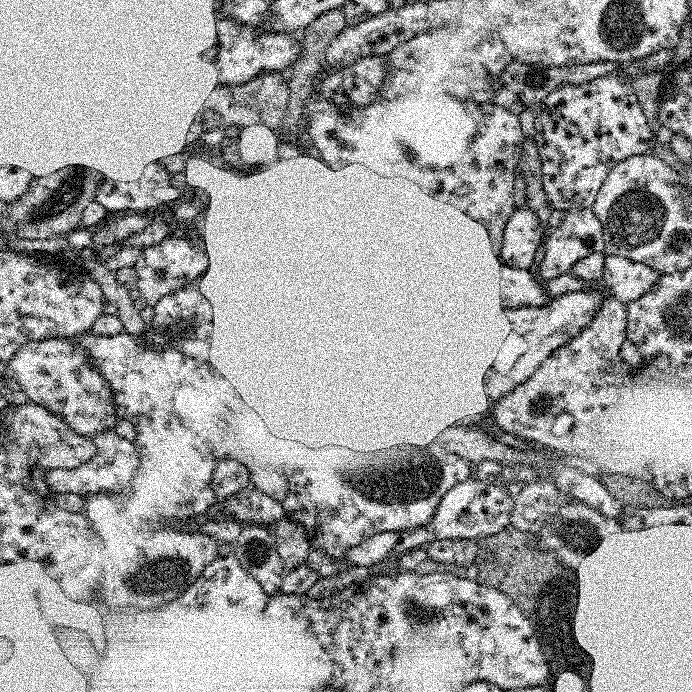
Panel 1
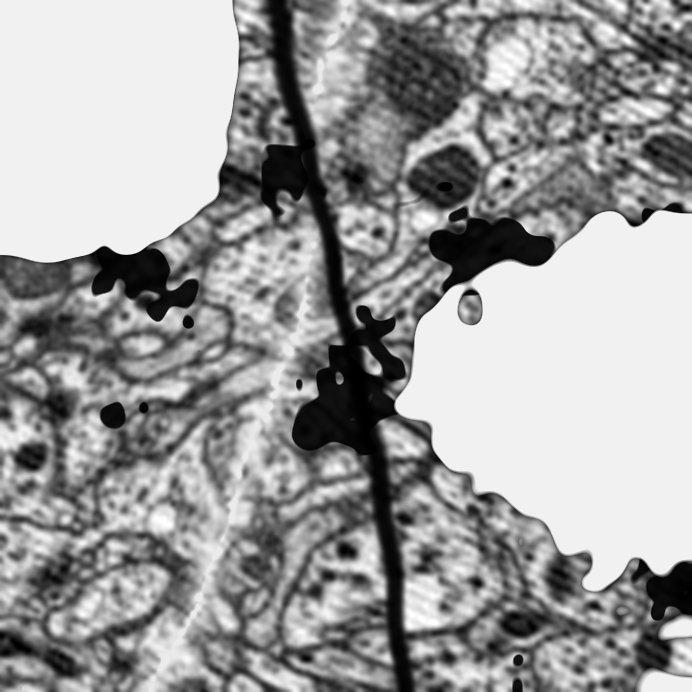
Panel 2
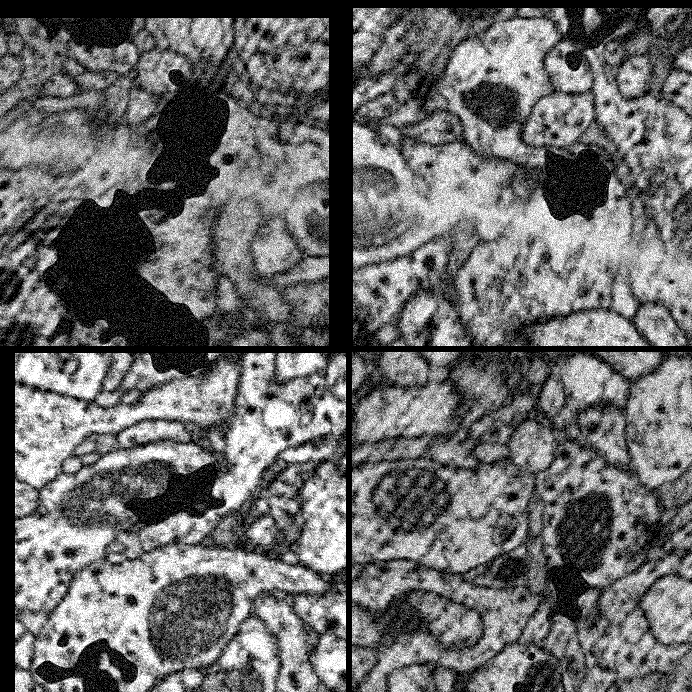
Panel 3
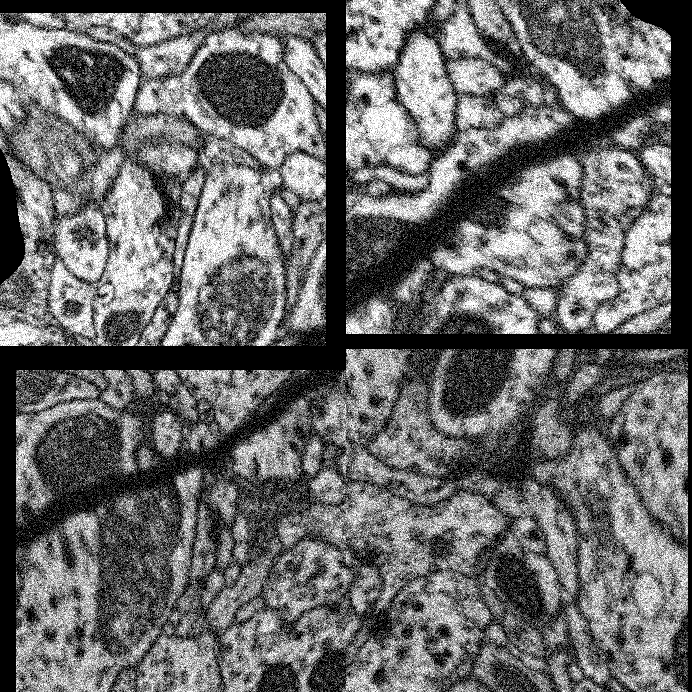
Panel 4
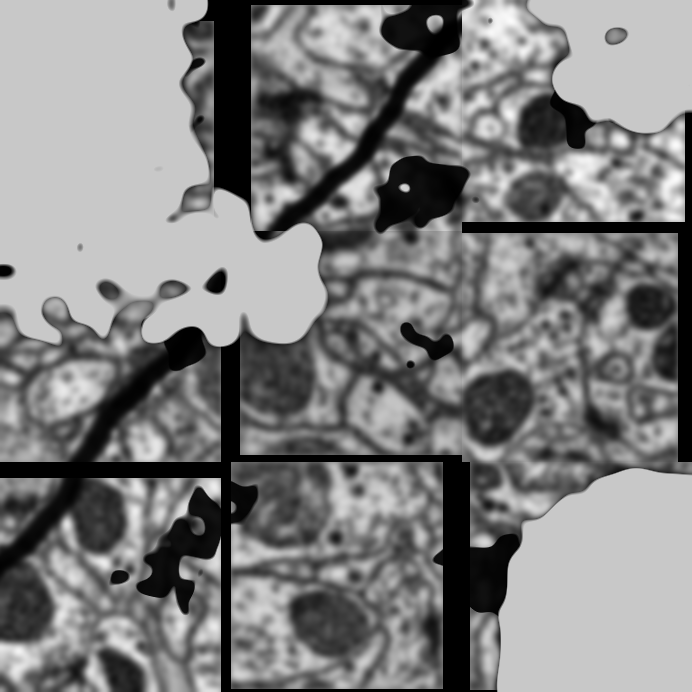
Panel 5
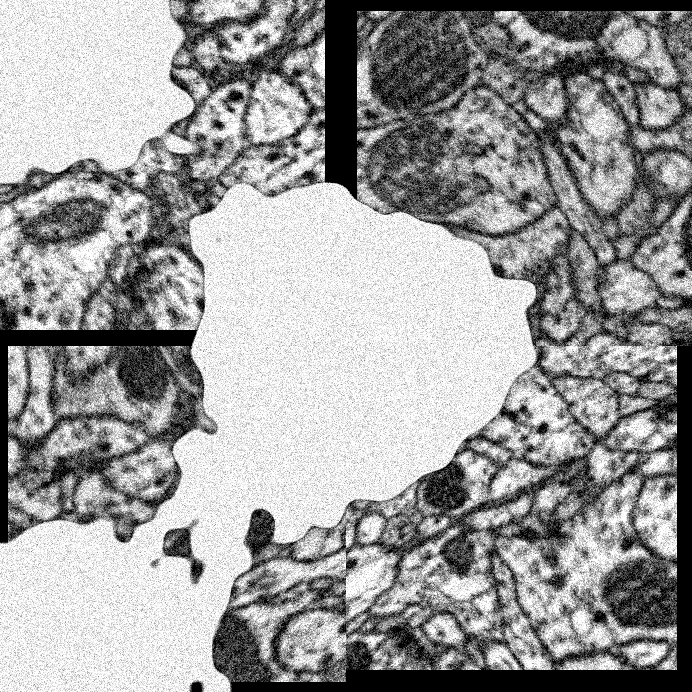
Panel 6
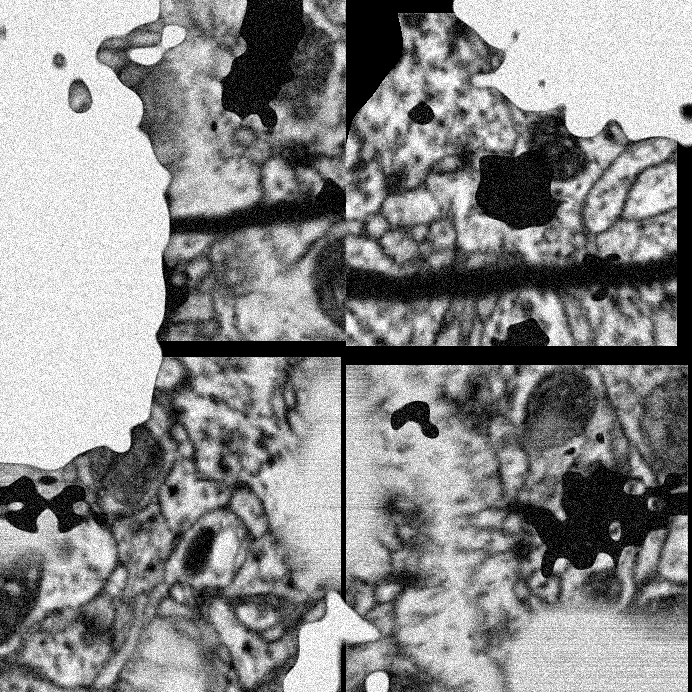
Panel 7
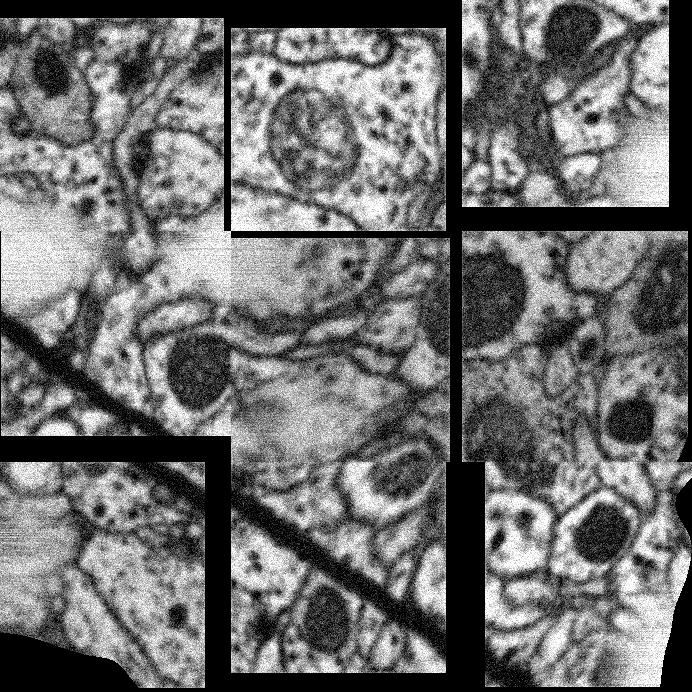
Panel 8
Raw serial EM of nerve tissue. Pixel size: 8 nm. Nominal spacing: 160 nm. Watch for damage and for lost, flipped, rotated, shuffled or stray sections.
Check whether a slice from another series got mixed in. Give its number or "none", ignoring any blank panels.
none

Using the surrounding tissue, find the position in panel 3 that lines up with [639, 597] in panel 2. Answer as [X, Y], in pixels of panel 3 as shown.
[649, 547]

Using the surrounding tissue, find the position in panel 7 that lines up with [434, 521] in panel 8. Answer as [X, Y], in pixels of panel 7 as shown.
[651, 551]

